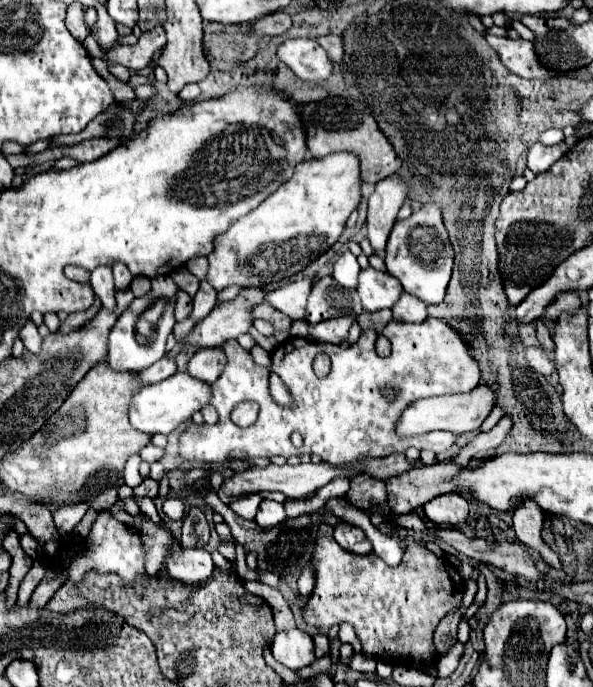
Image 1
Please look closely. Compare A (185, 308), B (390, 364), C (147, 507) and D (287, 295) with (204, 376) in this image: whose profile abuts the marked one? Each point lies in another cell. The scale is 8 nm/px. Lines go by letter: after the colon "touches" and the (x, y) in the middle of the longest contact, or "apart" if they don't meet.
A: apart
B: touches (222, 365)
C: apart
D: apart

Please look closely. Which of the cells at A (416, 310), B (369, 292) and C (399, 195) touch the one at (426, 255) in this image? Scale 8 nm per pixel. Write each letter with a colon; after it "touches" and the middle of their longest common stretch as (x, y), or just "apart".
A: touches (416, 297)
B: touches (397, 279)
C: touches (388, 237)

